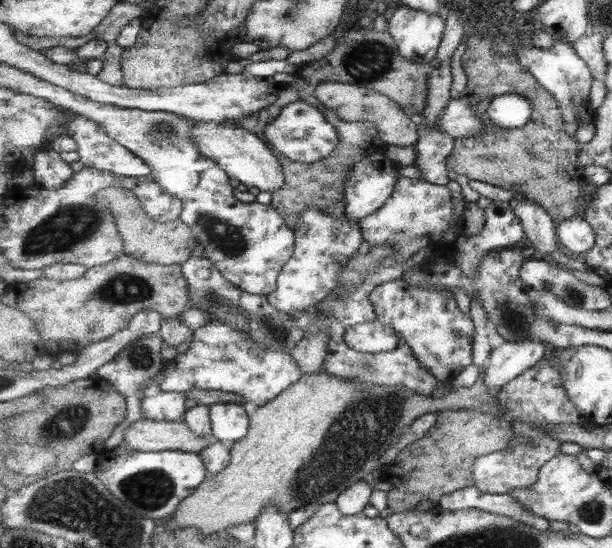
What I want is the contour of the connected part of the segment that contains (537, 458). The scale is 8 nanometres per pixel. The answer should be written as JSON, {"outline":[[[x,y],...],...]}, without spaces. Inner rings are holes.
{"outline":[[[553,358],[541,360],[536,366],[524,371],[522,375],[508,383],[497,392],[497,398],[506,408],[508,416],[512,418],[516,438],[506,450],[492,452],[476,458],[472,470],[472,478],[477,481],[476,486],[488,494],[509,494],[518,488],[530,488],[538,482],[541,468],[560,454],[562,440],[558,440],[550,433],[546,433],[546,426],[560,426],[560,424],[579,424],[587,426],[590,423],[574,401],[570,400],[562,380],[562,365]]]}

